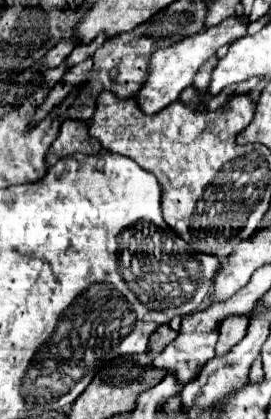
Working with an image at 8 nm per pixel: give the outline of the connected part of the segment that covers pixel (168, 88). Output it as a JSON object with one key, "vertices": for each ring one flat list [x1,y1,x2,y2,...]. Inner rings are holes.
{"vertices":[[230,16,224,22,220,22,218,26,214,26,214,28,206,28,204,32,198,32,198,34,190,36,190,38,184,38,182,42,178,42,178,44,174,44,170,48,156,50,152,54,152,60,150,60,150,74,146,78,146,84,142,86,142,90,136,96,140,108,146,114,154,114,154,112,166,108,168,104,176,102,178,96,182,94,182,90,188,88,188,86,192,86,194,76,198,74,200,66,206,60,210,60,220,46,230,44,236,38,242,38,246,34,246,30,248,30,248,22,244,22,238,16]]}

